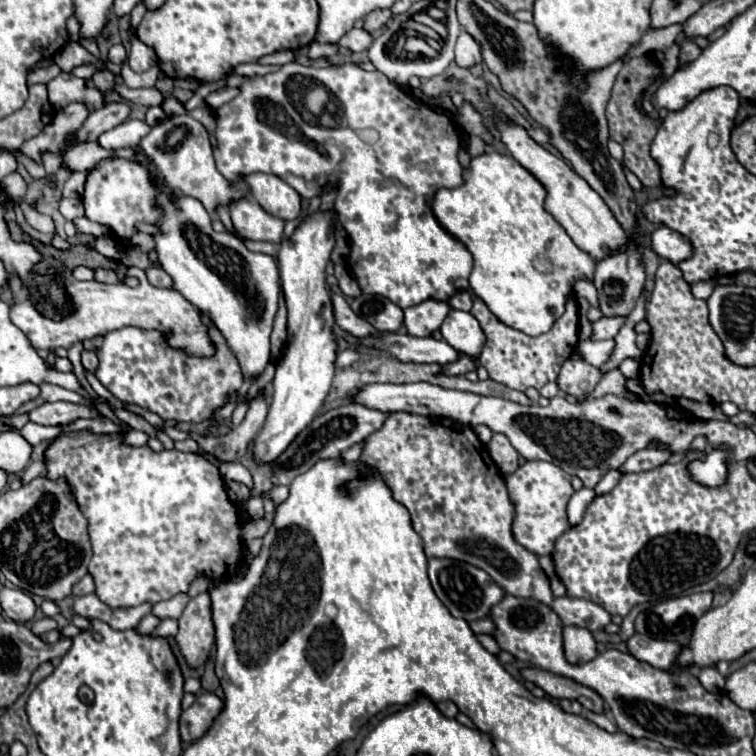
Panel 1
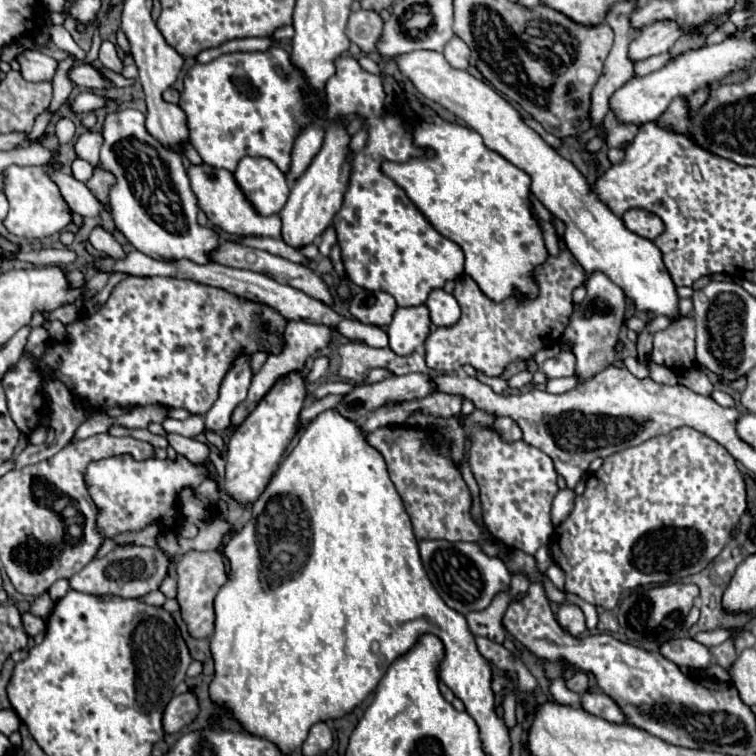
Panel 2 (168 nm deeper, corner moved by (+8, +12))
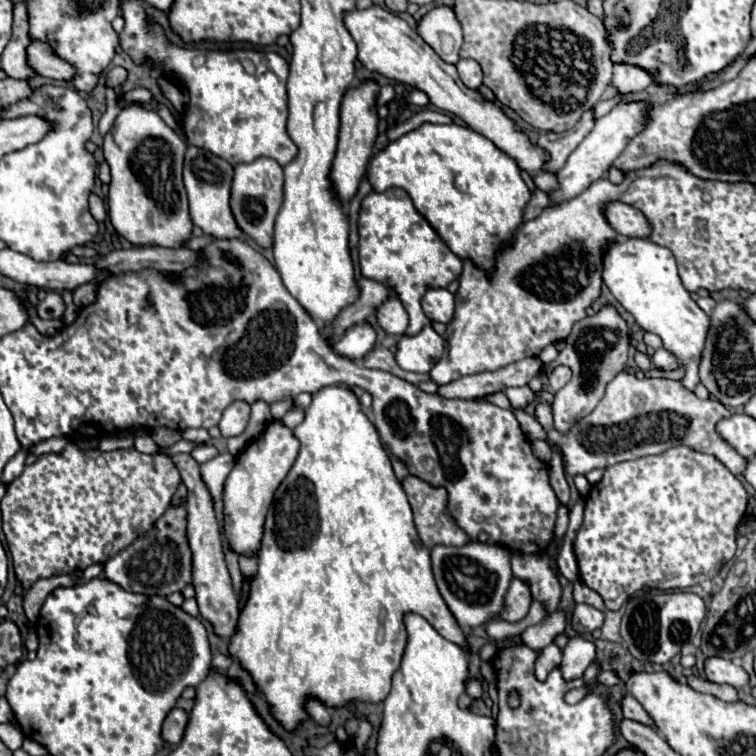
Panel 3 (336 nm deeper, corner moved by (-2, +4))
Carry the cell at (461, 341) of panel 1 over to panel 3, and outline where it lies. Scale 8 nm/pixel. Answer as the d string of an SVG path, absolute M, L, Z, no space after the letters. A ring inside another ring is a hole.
M438 288L438 290L428 290L422 298L422 308L426 312L426 316L432 320L432 322L442 322L442 324L448 324L452 322L454 318L454 308L456 308L456 302L454 302L454 296L444 290L444 288Z

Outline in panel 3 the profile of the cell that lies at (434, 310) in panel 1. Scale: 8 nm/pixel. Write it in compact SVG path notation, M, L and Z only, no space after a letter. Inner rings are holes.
M432 324L424 326L418 334L402 334L396 350L396 362L410 372L430 372L444 352L444 338L436 334Z

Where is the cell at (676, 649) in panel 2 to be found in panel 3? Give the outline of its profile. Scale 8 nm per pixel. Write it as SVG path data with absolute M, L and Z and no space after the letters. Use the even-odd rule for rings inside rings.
M712 656L704 660L704 674L710 682L718 684L732 684L734 688L746 688L748 686L748 674L734 662Z

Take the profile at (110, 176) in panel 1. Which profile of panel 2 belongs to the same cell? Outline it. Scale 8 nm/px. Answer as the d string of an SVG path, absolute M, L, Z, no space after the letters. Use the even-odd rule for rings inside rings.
M100 166L94 170L94 176L86 182L86 186L94 192L94 196L104 204L108 202L108 190L112 184L114 184L114 176L104 172Z

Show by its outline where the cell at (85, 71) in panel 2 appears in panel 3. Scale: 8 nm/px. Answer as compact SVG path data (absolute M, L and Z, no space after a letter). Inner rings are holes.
M40 42L38 46L34 44L28 52L28 62L32 64L32 68L36 68L40 76L54 78L58 82L72 82L78 76L76 68L60 58L48 42Z

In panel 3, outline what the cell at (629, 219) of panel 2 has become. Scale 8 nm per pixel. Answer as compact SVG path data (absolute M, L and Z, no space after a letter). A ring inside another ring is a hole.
M612 202L606 206L606 218L610 222L610 226L620 234L620 236L626 236L626 238L648 238L652 228L650 228L650 222L646 220L646 216L628 206L628 204L622 204L622 202Z

